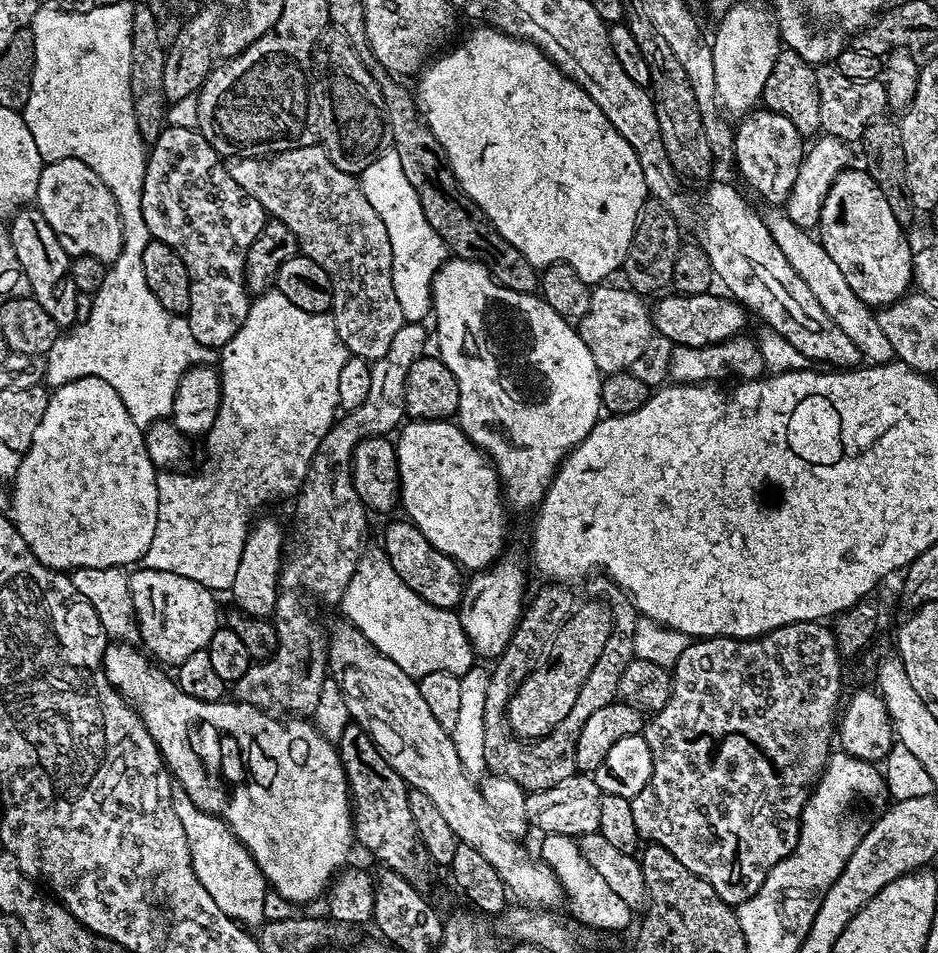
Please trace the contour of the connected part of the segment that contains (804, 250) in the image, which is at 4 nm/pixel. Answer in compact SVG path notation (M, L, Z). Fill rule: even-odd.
M764 206L759 209L759 214L762 222L766 222L766 230L770 230L774 242L778 242L778 250L782 250L786 262L794 266L794 274L798 274L798 278L806 282L810 294L818 298L818 306L826 310L830 322L834 322L834 326L838 326L838 330L842 330L842 334L846 334L846 338L850 338L850 342L858 346L861 357L872 364L893 363L894 353L890 346L890 338L886 338L882 326L878 326L876 312L869 308L866 302L862 302L862 298L858 298L854 290L850 290L850 282L846 282L842 270L838 270L834 258L826 254L819 239L811 231L794 226L783 207Z

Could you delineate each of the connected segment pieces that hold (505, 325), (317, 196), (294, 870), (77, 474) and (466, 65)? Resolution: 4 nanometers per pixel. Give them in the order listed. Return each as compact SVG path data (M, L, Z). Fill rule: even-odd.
M449 258L437 270L436 277L432 283L431 315L434 317L434 320L436 316L434 344L440 347L438 359L448 367L450 374L454 374L454 378L458 382L458 394L460 395L458 423L460 429L485 452L488 459L492 461L493 466L496 467L496 473L500 475L502 491L507 503L513 509L515 509L514 507L529 508L529 510L535 509L547 494L548 488L552 484L552 479L556 477L556 472L560 469L560 463L568 457L568 453L572 449L580 445L586 438L586 434L590 434L590 430L595 426L596 421L601 419L600 382L602 374L598 370L593 356L590 354L590 349L586 347L586 342L582 342L579 331L573 327L569 320L554 314L554 310L550 310L550 306L547 302L540 299L539 295L510 290L506 286L502 286L489 274L486 266L482 266L473 260Z
M319 143L277 152L271 158L242 156L233 159L227 170L234 182L238 182L246 194L253 196L271 219L280 220L294 230L299 251L326 270L332 283L330 315L338 330L338 338L347 346L349 353L369 362L382 358L382 354L390 350L394 334L398 334L406 321L402 306L398 306L398 298L394 298L390 234L386 234L386 226L382 218L378 218L374 206L366 202L359 179L351 172L338 170L338 166L330 162L328 151Z
M112 642L109 643L108 648L104 652L104 673L106 678L119 690L120 695L136 709L136 713L140 715L140 721L146 726L150 738L158 746L160 757L164 759L165 768L168 769L173 781L183 788L184 793L192 799L194 806L198 806L212 816L219 816L228 825L228 829L240 839L242 846L246 846L246 850L262 870L265 881L267 881L272 890L297 906L304 906L304 904L310 903L311 900L318 899L319 896L321 899L337 873L349 863L348 855L351 854L352 848L354 849L352 798L348 794L348 779L340 761L337 745L328 741L316 729L313 721L308 718L281 718L279 715L266 713L261 708L255 708L249 704L239 702L228 704L229 702L221 702L219 700L202 702L198 698L190 698L190 694L182 691L175 679L169 673L167 676L163 671L167 672L163 667L153 663L139 647L130 644Z
M87 376L86 378L78 378L74 382L66 382L66 386L55 389L49 395L48 405L46 406L46 414L42 414L42 422L38 422L38 430L34 430L34 438L30 442L28 451L23 453L20 458L17 474L10 480L10 519L12 525L18 530L18 534L22 534L22 538L26 542L26 546L33 554L36 560L42 562L48 568L57 570L71 570L74 568L124 568L128 564L135 565L146 554L146 550L150 550L150 542L154 539L154 526L158 526L158 486L156 485L156 473L158 469L153 464L150 454L146 450L146 442L144 441L144 432L134 422L134 418L130 418L130 414L126 414L126 406L122 406L122 398L118 398L118 392L114 390L114 386L107 385L102 382L102 378L94 378Z
M476 26L476 29L461 42L457 48L449 47L445 56L440 56L436 61L429 63L419 73L420 93L415 93L416 107L419 108L425 124L432 129L434 138L442 146L444 156L448 160L448 169L460 183L460 189L466 193L480 207L482 214L498 230L498 234L514 250L518 250L532 263L537 270L549 268L552 264L568 264L578 274L578 278L585 280L589 286L599 285L609 279L611 272L621 271L626 254L630 250L630 242L634 238L634 226L638 218L638 210L642 210L645 200L649 199L646 178L642 178L642 165L638 162L638 154L630 147L630 142L610 126L610 118L602 114L602 110L538 46L528 40L519 40L508 36L504 32L487 26ZM564 128L588 128L588 152L584 149L584 136L580 132L567 132Z

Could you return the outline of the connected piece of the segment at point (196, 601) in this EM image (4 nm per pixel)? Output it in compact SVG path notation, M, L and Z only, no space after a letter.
M137 567L135 571L128 581L143 647L164 666L178 666L190 655L205 651L220 627L216 613L206 614L206 604L214 599L212 590L182 574L170 574L166 570Z

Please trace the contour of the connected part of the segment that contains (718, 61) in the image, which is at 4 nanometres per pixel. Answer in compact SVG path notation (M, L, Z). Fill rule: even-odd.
M733 3L719 17L720 25L716 28L716 37L713 35L710 40L716 103L729 117L743 117L757 107L758 101L764 95L766 78L770 78L770 70L774 70L774 62L782 51L780 28L776 25L773 13L765 5L764 8L760 4Z

